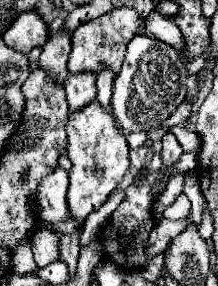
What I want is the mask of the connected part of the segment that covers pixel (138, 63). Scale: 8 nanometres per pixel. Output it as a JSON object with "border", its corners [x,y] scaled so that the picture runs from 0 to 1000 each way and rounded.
{"border":[[[642,115],[606,129],[514,304],[514,395],[541,437],[587,465],[725,451],[853,346],[853,276],[844,213],[789,157]]]}

